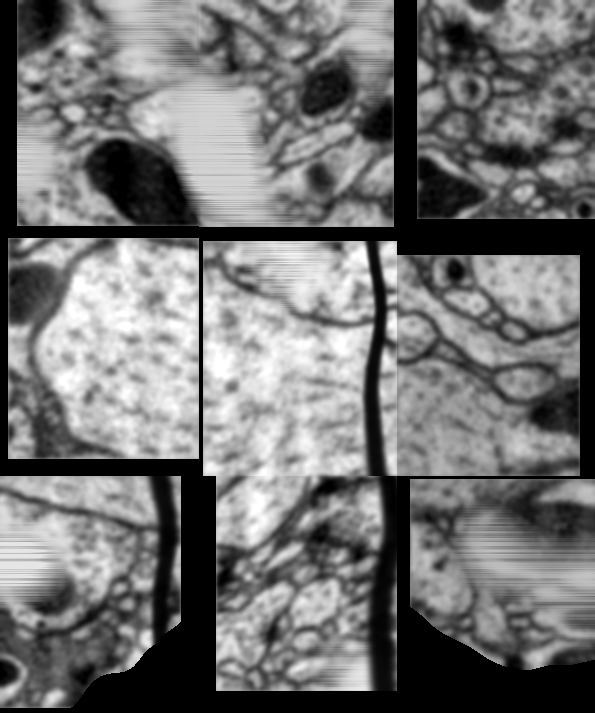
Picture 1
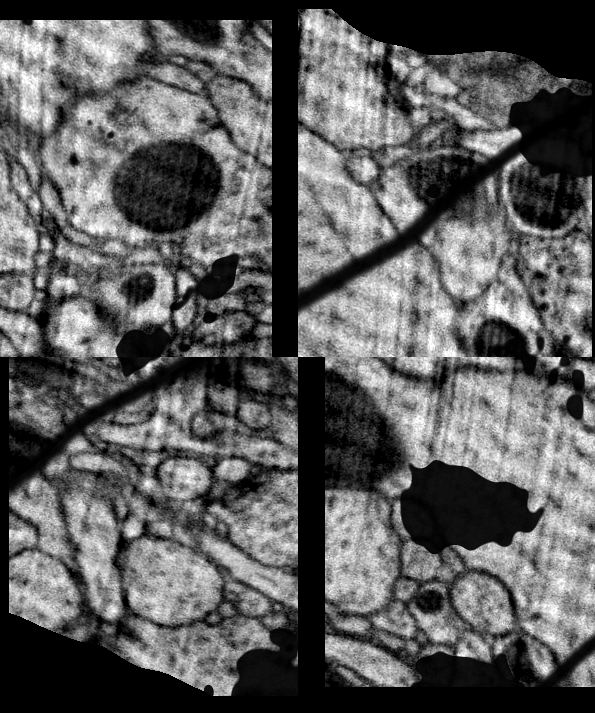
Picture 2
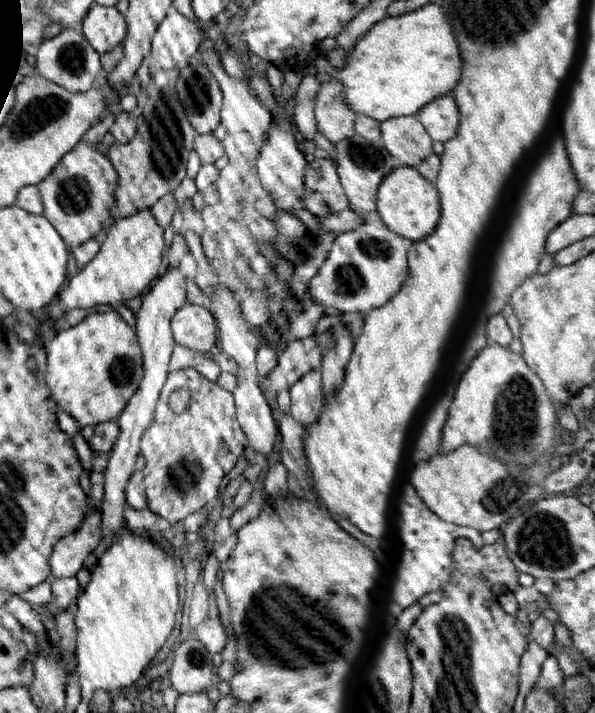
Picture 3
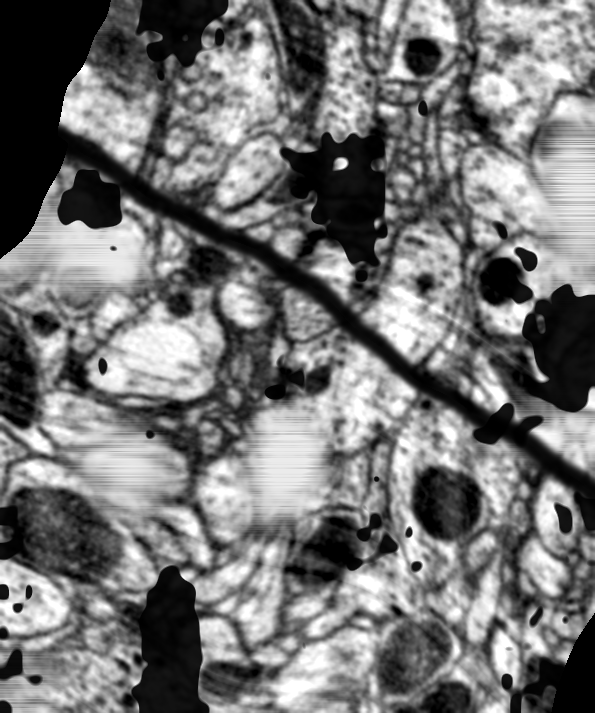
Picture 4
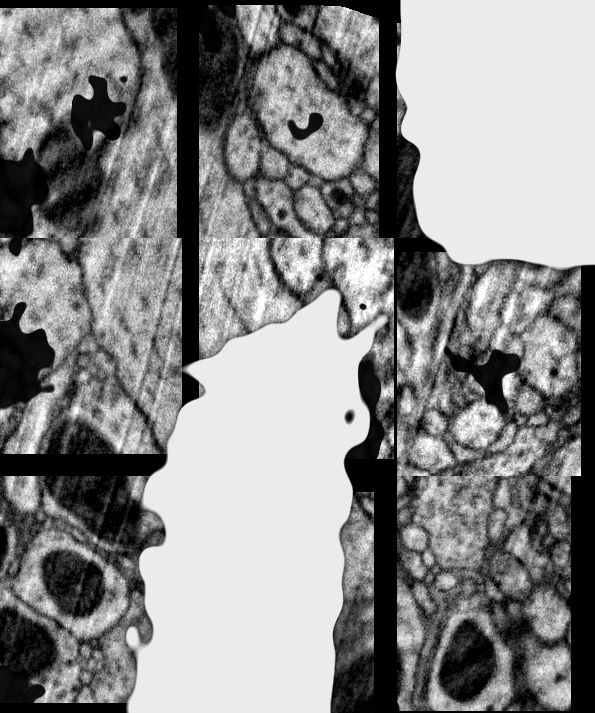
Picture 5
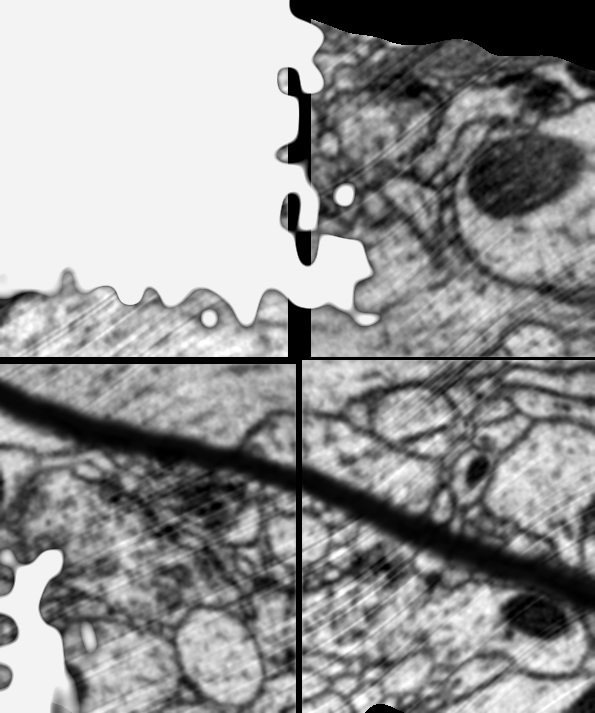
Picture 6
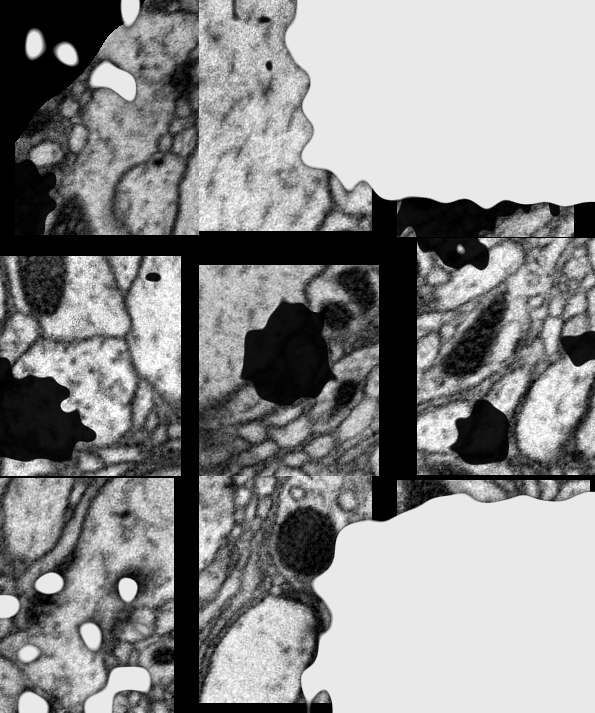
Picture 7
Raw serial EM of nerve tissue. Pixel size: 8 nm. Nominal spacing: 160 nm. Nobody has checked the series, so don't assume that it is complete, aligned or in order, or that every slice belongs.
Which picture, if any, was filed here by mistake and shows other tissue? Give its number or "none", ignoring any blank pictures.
4

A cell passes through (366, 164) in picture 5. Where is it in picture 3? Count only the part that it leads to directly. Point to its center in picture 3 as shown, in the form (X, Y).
(279, 164)

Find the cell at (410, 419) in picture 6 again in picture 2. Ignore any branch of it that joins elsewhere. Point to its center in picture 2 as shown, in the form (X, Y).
(483, 603)

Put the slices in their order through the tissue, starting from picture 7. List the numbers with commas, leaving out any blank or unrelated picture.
7, 3, 2, 5, 1, 6

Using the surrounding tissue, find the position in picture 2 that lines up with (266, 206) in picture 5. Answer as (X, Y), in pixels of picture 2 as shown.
(449, 568)

